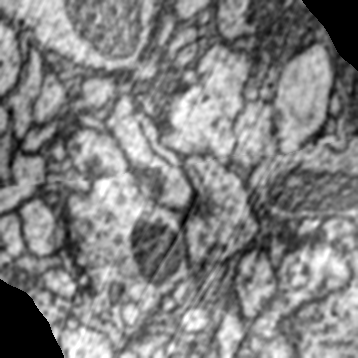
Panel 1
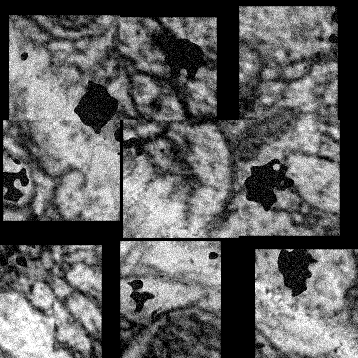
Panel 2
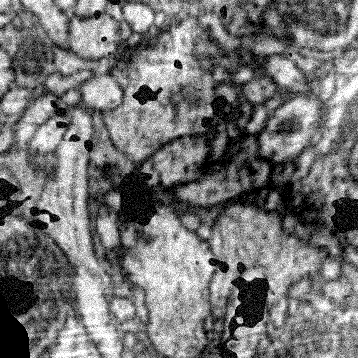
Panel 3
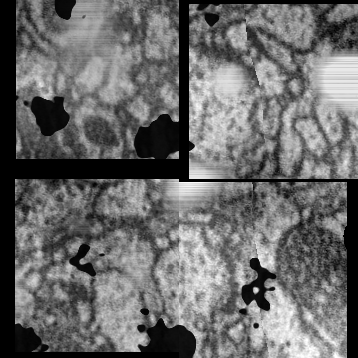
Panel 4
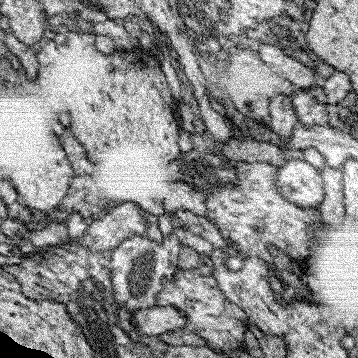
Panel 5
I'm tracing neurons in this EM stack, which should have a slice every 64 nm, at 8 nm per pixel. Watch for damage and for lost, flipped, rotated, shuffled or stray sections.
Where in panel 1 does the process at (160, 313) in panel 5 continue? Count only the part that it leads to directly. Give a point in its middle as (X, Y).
(195, 320)

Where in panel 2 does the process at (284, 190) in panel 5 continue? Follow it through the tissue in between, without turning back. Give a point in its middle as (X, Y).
(71, 197)

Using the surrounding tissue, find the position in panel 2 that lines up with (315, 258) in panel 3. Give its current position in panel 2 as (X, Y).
(297, 104)

